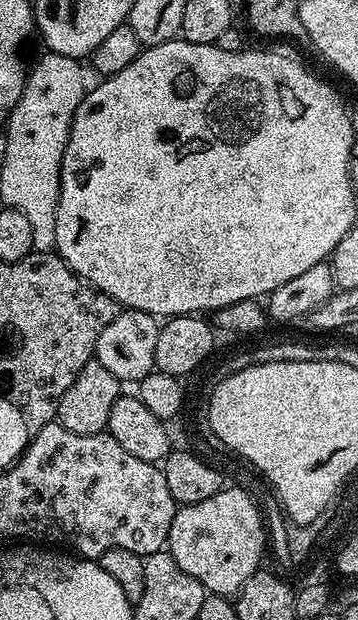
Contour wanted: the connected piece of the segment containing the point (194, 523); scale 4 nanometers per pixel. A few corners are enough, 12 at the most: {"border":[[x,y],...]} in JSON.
{"border":[[247,491],[178,508],[167,543],[209,594],[236,596],[267,554]]}

